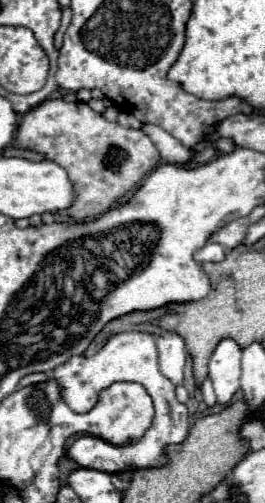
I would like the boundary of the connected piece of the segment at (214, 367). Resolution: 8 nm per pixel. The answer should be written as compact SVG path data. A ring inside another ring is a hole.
M232 338L220 340L210 358L210 380L220 404L228 404L240 388L240 358L242 348Z

